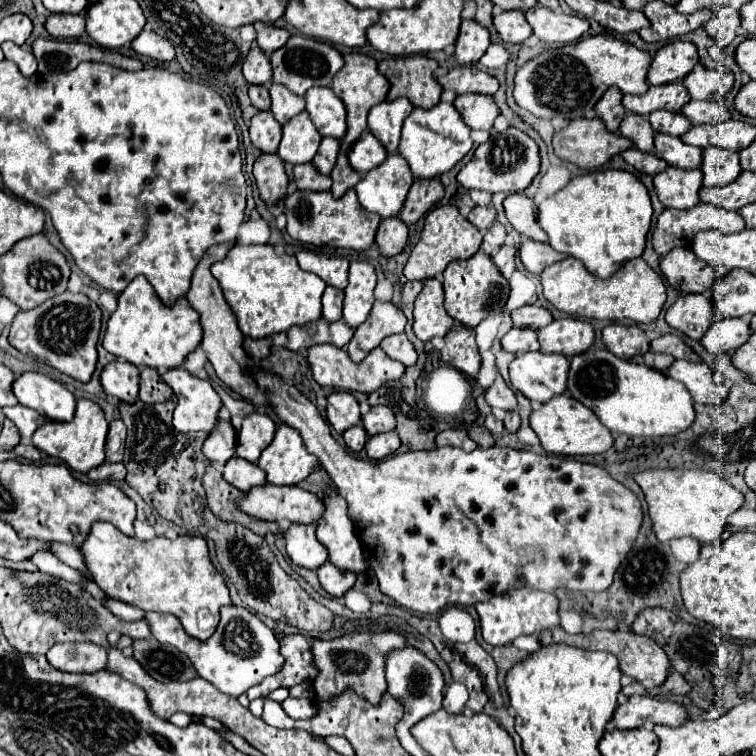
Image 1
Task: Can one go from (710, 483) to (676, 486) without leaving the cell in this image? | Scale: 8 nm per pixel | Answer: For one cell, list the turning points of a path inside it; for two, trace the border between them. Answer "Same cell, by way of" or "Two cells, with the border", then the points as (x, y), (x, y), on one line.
Same cell, by way of (693, 481)

